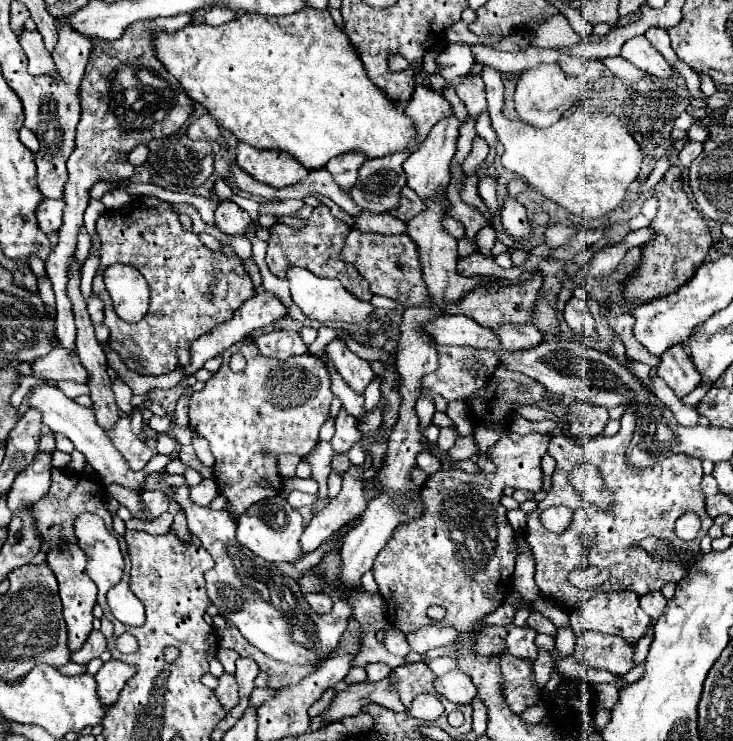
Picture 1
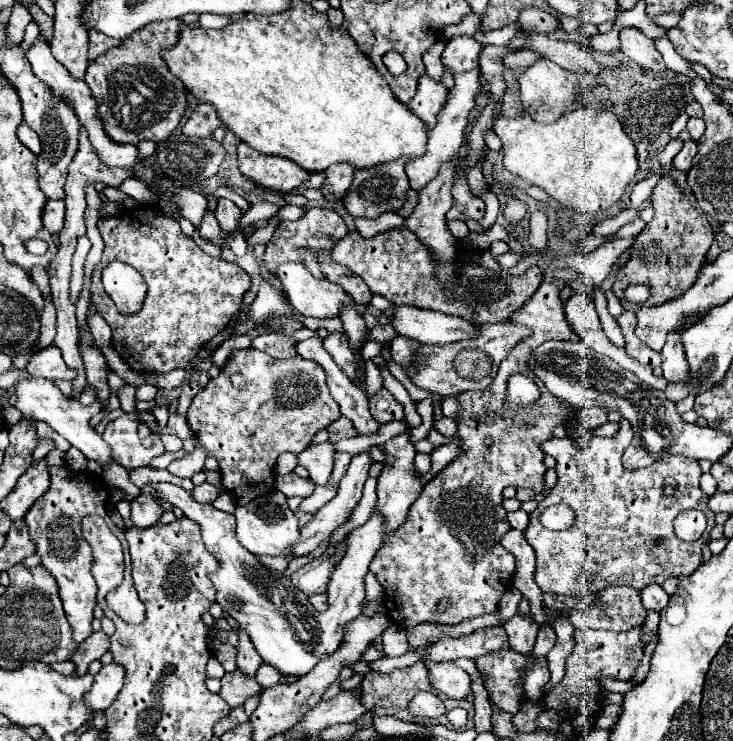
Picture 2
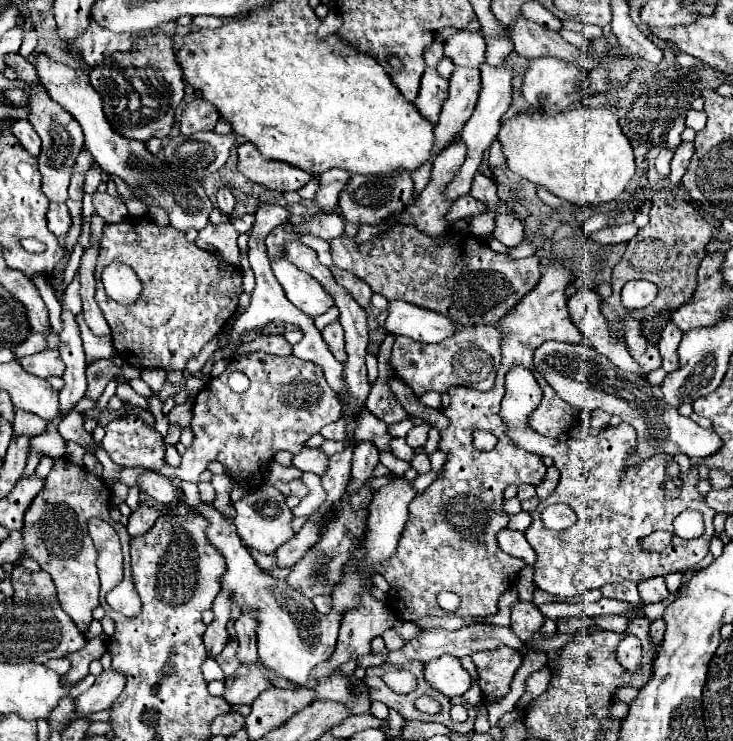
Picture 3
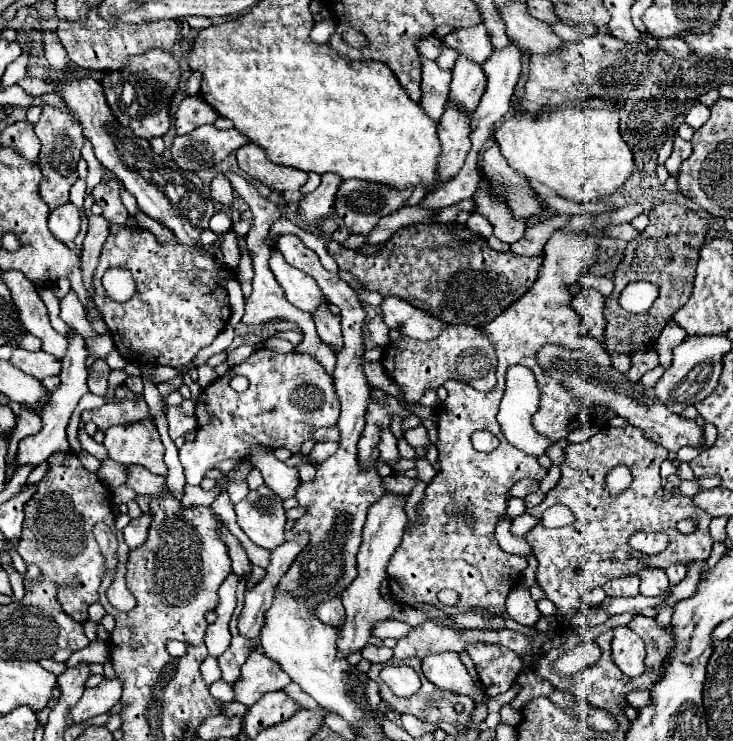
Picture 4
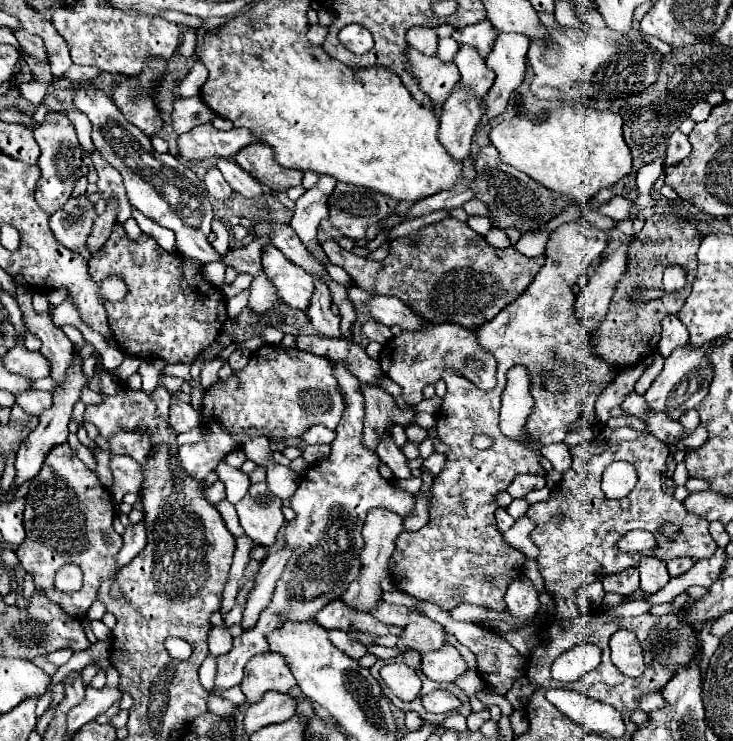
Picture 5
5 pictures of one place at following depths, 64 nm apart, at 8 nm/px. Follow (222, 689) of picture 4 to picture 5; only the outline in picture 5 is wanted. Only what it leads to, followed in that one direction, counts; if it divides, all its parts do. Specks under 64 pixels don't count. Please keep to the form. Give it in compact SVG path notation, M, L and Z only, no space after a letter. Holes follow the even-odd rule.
M232 686L232 688L228 688L228 690L218 690L218 688L214 688L212 692L214 692L216 696L220 696L220 698L230 700L230 702L236 704L236 706L240 706L240 704L246 702L246 700L244 700L244 694L242 694L242 690L240 690L238 686Z

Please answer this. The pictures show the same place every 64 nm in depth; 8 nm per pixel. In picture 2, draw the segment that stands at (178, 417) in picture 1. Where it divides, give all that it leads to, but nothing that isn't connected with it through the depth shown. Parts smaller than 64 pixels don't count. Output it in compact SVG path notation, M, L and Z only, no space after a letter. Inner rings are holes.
M190 381L182 386L182 392L179 397L179 406L177 413L185 415L194 396L199 392L200 386L195 381Z

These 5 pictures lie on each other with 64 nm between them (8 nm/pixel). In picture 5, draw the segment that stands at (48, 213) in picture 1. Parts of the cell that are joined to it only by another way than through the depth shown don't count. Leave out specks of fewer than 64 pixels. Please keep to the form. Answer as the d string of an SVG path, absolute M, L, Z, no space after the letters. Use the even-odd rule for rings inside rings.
M86 194L80 198L70 198L58 212L52 214L50 230L62 246L78 252L78 248L86 246L86 238L96 216L98 214L94 210L94 204Z

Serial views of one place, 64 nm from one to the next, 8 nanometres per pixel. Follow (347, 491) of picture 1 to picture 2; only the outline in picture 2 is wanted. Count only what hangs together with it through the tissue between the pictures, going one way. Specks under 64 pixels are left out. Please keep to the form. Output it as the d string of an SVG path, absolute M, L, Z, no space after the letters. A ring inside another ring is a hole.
M362 452L360 456L354 456L354 458L352 458L350 466L348 466L348 472L346 472L346 474L342 476L342 480L340 480L338 494L336 494L328 504L324 504L324 506L314 514L314 518L312 518L306 526L302 526L302 530L300 530L300 540L294 544L290 558L310 554L314 548L318 548L320 542L324 542L326 538L330 538L330 534L350 518L350 514L354 512L356 504L358 504L360 498L362 498L362 486L364 486L366 478L368 478L368 468L370 468L370 464L372 464L372 462L370 462L370 458L368 458L368 452Z

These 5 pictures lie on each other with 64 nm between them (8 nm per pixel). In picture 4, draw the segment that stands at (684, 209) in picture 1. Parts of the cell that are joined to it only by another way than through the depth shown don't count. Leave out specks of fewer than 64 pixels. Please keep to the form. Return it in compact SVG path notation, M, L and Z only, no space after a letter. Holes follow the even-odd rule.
M668 200L658 202L650 210L648 218L650 224L640 232L640 236L628 242L624 258L614 270L614 292L604 306L604 318L608 322L604 342L606 350L614 348L618 352L632 352L634 348L652 348L652 344L658 340L658 332L662 332L672 314L688 302L694 288L694 274L700 258L700 248L706 242L708 234L706 218L700 218L694 210ZM634 280L654 282L660 288L658 300L642 314L626 312L618 304L620 292L626 288L628 282Z

